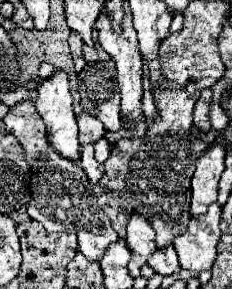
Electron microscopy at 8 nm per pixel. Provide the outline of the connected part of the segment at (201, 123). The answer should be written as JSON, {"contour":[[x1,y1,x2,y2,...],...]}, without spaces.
{"contour":[[206,88,206,90,202,90,200,100,198,100,196,106,194,106,194,126,200,128,202,132,208,132,208,130,212,128,212,126,210,126,210,118,208,118,210,100,212,100,212,90]]}

